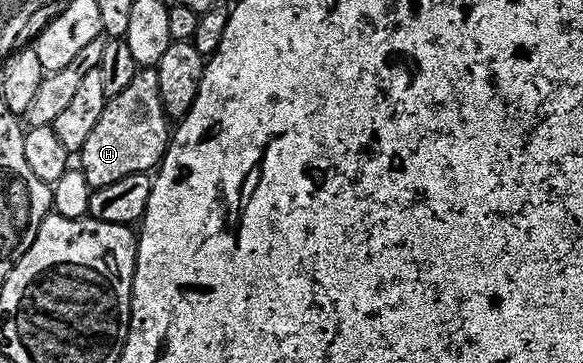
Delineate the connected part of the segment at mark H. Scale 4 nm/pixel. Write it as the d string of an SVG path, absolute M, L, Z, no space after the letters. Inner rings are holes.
M139 67L134 73L132 82L128 82L128 86L120 90L120 94L107 99L104 114L100 114L100 122L96 122L92 134L88 134L88 138L84 141L80 153L80 159L82 159L80 167L84 178L88 178L88 186L93 190L117 182L127 174L140 174L157 169L162 162L162 156L166 153L166 145L169 144L171 135L172 128L160 102L160 78L157 67Z

